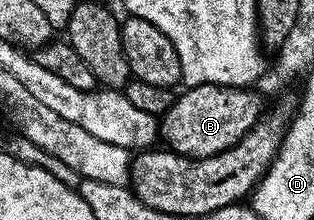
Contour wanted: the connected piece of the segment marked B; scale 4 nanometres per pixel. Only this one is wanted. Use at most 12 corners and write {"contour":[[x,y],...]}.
{"contour":[[185,87],[159,119],[160,142],[202,159],[263,115],[253,89]]}

